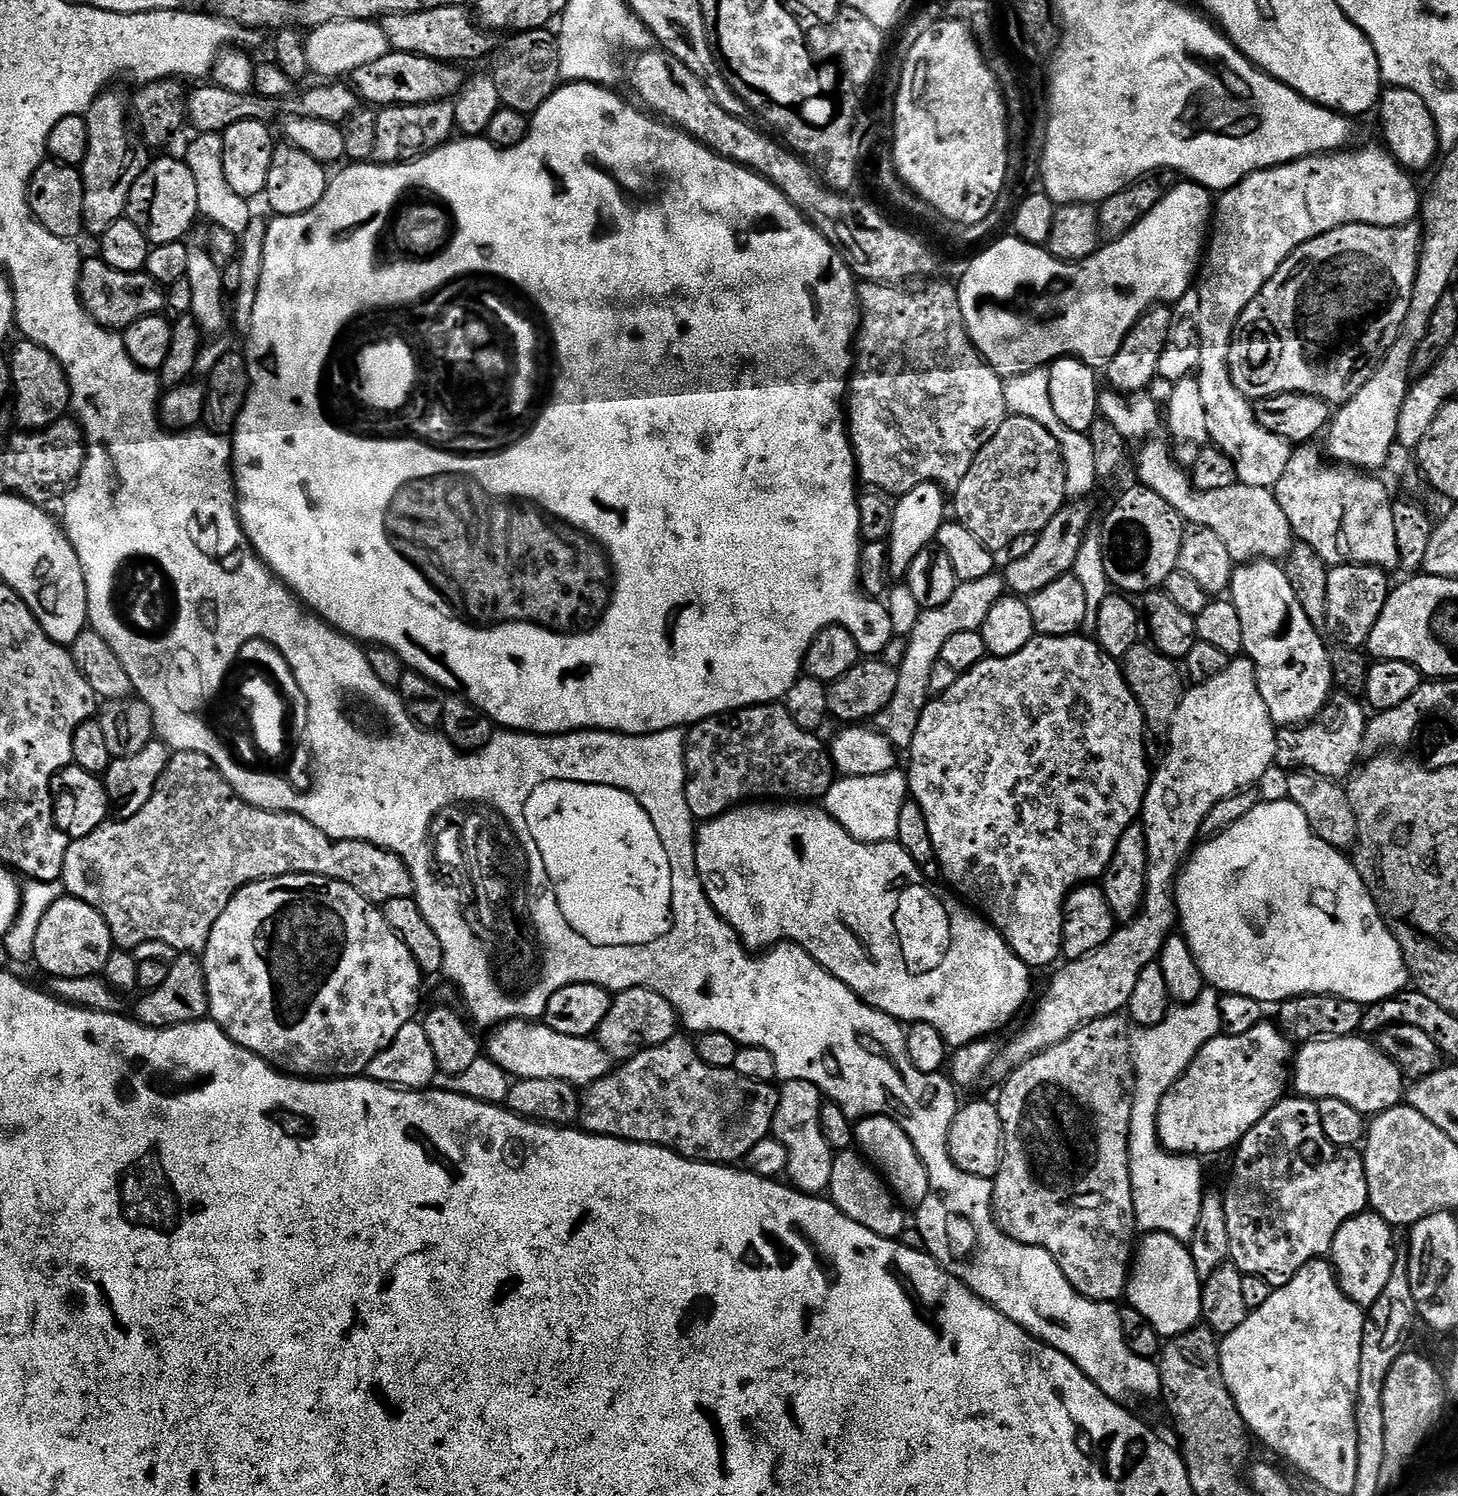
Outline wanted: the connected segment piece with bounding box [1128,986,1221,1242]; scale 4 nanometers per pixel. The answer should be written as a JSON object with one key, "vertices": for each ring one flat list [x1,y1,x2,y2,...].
{"vertices":[[1206,986,1194,1003,1177,1005,1167,1018,1158,1026,1150,1028,1135,1027,1132,1031,1132,1046,1136,1056,1136,1082,1132,1094,1131,1130,1128,1135,1128,1165,1132,1179,1132,1197,1134,1198,1134,1214,1141,1233,1165,1232,1185,1242,1191,1241,1198,1226,1198,1214,1204,1201,1206,1185,1204,1185,1204,1168,1196,1156,1182,1156,1175,1152,1167,1152,1160,1145,1157,1134,1157,1112,1162,1098,1172,1088,1174,1082,1190,1066,1190,1062,1199,1050,1213,1037,1221,1033,1220,1005,1221,993,1211,986]]}

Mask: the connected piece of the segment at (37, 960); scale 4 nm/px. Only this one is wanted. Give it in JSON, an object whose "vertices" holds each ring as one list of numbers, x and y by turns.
{"vertices":[[62,895,46,915,38,922,38,934,34,938,32,960,48,978,86,978,100,976,106,966,106,958,114,950,110,926,94,906,70,895]]}

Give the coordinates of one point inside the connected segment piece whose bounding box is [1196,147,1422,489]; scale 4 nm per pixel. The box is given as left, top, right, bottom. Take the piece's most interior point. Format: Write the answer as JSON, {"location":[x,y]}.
{"location":[1259,222]}

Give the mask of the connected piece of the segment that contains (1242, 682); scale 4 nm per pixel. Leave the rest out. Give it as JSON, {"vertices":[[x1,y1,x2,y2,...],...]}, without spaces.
{"vertices":[[1247,658,1229,659,1226,670,1222,670,1218,678,1210,678,1210,682,1205,684,1192,684,1185,691,1178,706,1178,714,1174,714,1172,730,1166,737,1167,743,1172,745,1169,746,1160,769,1151,773,1148,793,1144,796,1142,823,1148,847,1148,882,1140,915,1132,923,1117,927,1110,939,1098,950,1063,965,1065,968,1049,984,1032,1025,1013,1044,1008,1044,1005,1048,1003,1045,999,1049,986,1073,989,1081,1007,1080,1014,1069,1042,1054,1050,1046,1056,1046,1058,1042,1070,1038,1070,1034,1074,1034,1082,1025,1123,1013,1127,1009,1130,994,1134,994,1134,985,1138,982,1138,974,1142,974,1146,966,1157,963,1162,946,1177,927,1176,880,1185,860,1198,843,1200,827,1206,814,1210,814,1210,810,1214,810,1214,806,1218,806,1218,802,1222,802,1224,798,1230,798,1243,788,1259,785,1259,780,1267,774,1268,767,1273,767,1276,759,1277,731,1277,725,1272,723,1270,710,1266,710,1266,702,1262,702,1262,694,1258,690,1256,666]]}

